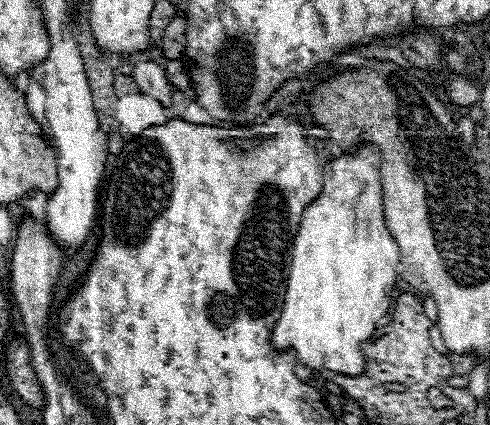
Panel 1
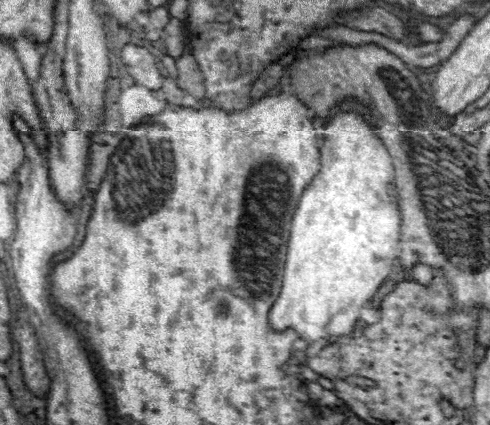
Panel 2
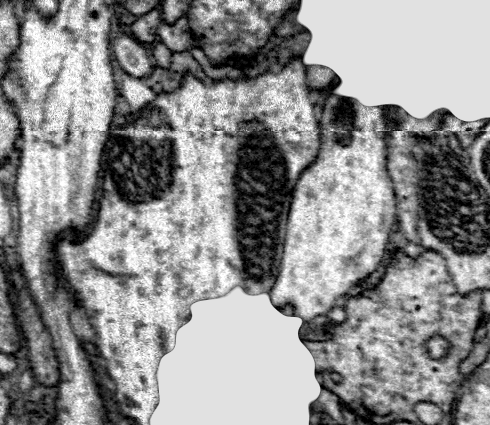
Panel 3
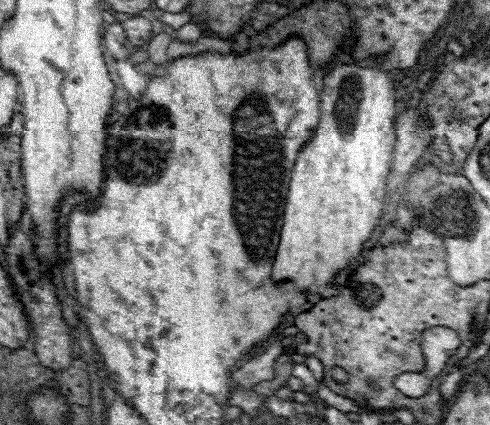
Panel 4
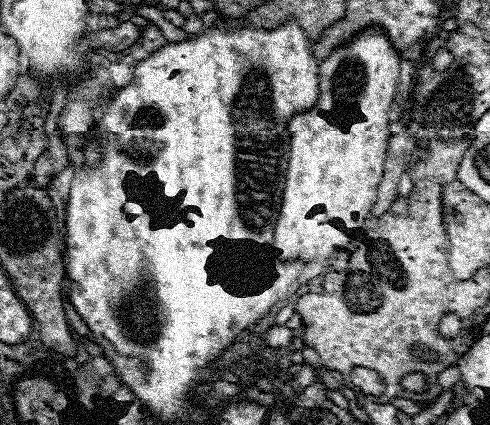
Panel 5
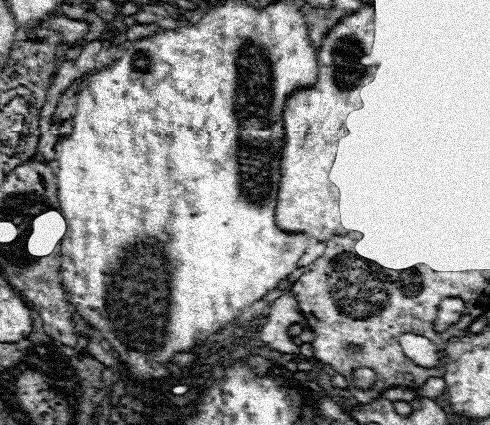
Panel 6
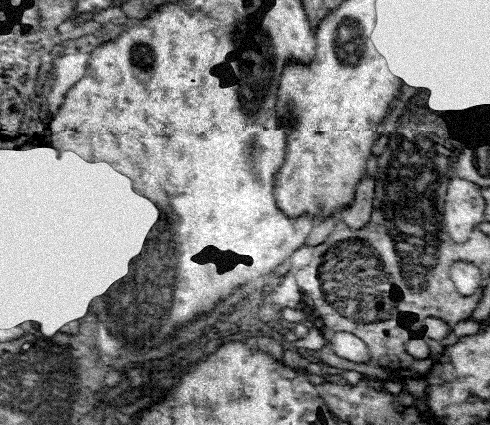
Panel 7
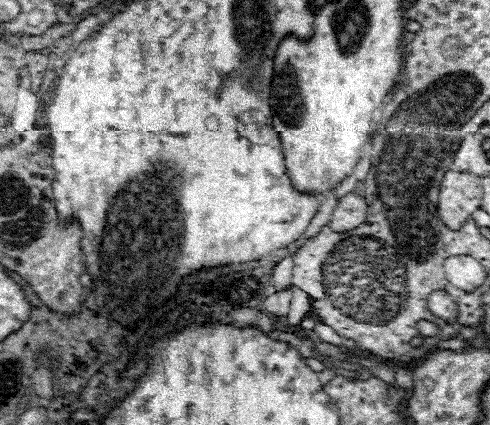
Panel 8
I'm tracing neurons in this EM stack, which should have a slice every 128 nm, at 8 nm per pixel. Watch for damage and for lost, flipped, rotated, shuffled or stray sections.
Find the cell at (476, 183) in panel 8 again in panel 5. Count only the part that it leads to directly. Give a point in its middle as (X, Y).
(475, 230)

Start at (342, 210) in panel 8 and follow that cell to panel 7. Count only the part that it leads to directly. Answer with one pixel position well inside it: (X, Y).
(357, 217)

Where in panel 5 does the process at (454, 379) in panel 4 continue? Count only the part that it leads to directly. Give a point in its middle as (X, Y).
(421, 423)

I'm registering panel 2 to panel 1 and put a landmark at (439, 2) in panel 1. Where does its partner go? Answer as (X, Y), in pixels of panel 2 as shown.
(439, 2)

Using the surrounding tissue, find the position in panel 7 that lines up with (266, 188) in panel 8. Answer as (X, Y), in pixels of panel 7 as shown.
(266, 188)

